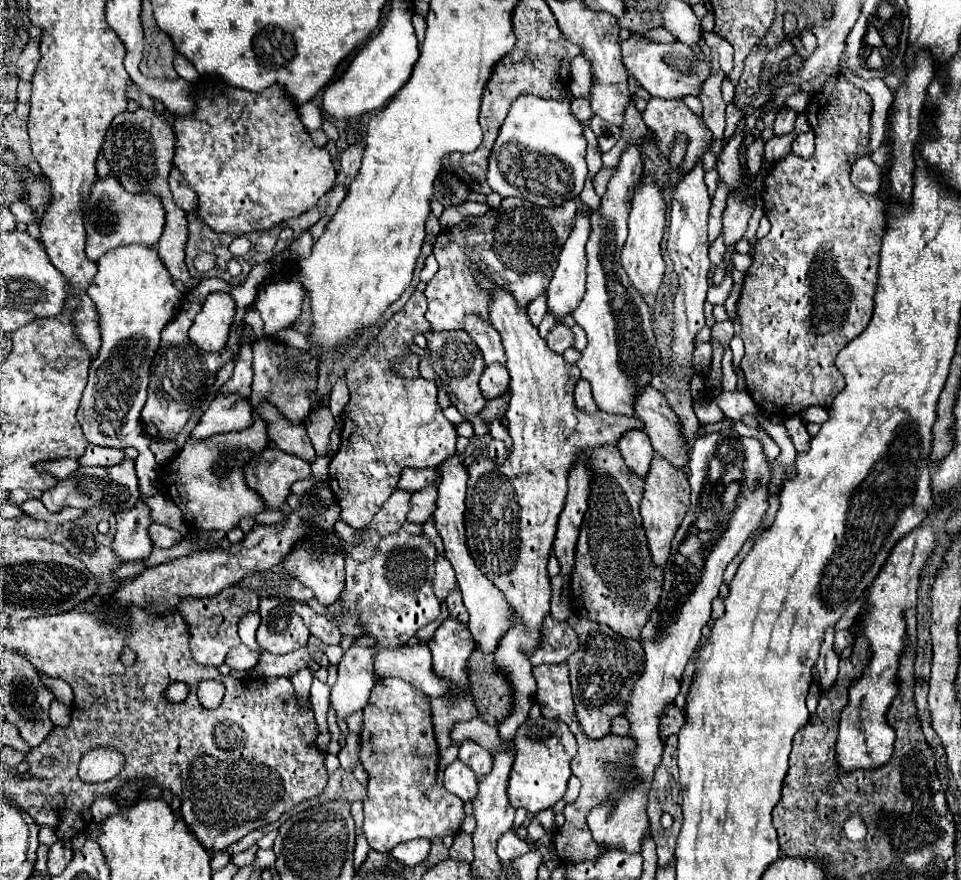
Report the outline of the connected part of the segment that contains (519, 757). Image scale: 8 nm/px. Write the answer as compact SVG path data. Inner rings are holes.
M547 717L527 719L515 735L515 763L509 779L509 801L515 809L525 807L529 813L539 813L553 807L565 795L567 781L571 777L571 761L575 757L577 741L569 727L561 721L551 721Z

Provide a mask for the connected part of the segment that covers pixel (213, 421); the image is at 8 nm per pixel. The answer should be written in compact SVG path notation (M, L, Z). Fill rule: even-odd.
M217 395L209 409L203 413L195 429L191 431L193 439L207 439L217 433L227 431L243 431L253 425L251 405L241 401L239 397L223 397Z

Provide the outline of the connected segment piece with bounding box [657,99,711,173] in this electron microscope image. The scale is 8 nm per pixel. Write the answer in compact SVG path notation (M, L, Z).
M663 99L663 135L657 143L663 157L671 155L671 145L675 145L675 137L679 135L689 139L681 161L681 173L687 173L703 153L703 147L711 143L711 131L699 123L697 115L681 99Z

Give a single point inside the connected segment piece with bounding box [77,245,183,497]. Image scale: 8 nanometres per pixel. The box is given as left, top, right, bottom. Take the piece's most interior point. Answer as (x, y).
(134, 295)

